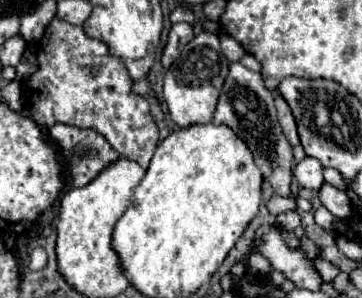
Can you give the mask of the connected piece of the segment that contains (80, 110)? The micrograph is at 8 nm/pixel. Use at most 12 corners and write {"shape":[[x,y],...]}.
{"shape":[[46,26],[22,116],[100,132],[150,166],[160,140],[106,42]]}

